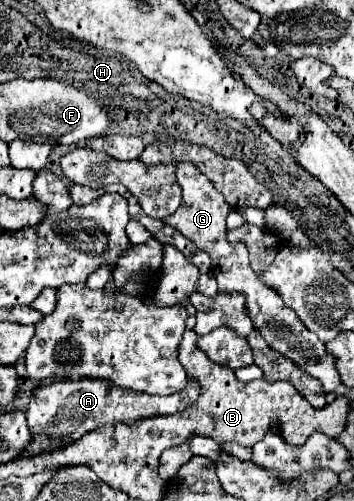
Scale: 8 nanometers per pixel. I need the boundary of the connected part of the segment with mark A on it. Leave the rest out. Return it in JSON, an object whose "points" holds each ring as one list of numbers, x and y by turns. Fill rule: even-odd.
{"points":[[57,381,33,389,31,403,27,409,27,423,31,427,31,443,21,455,41,455,43,451,55,451,67,447,67,443,79,441,83,435,95,431,103,425,135,425,141,419,157,415,173,415,185,411,199,397,199,383,189,381,183,391,167,397,151,397,145,393,133,393,115,387,107,381]]}

